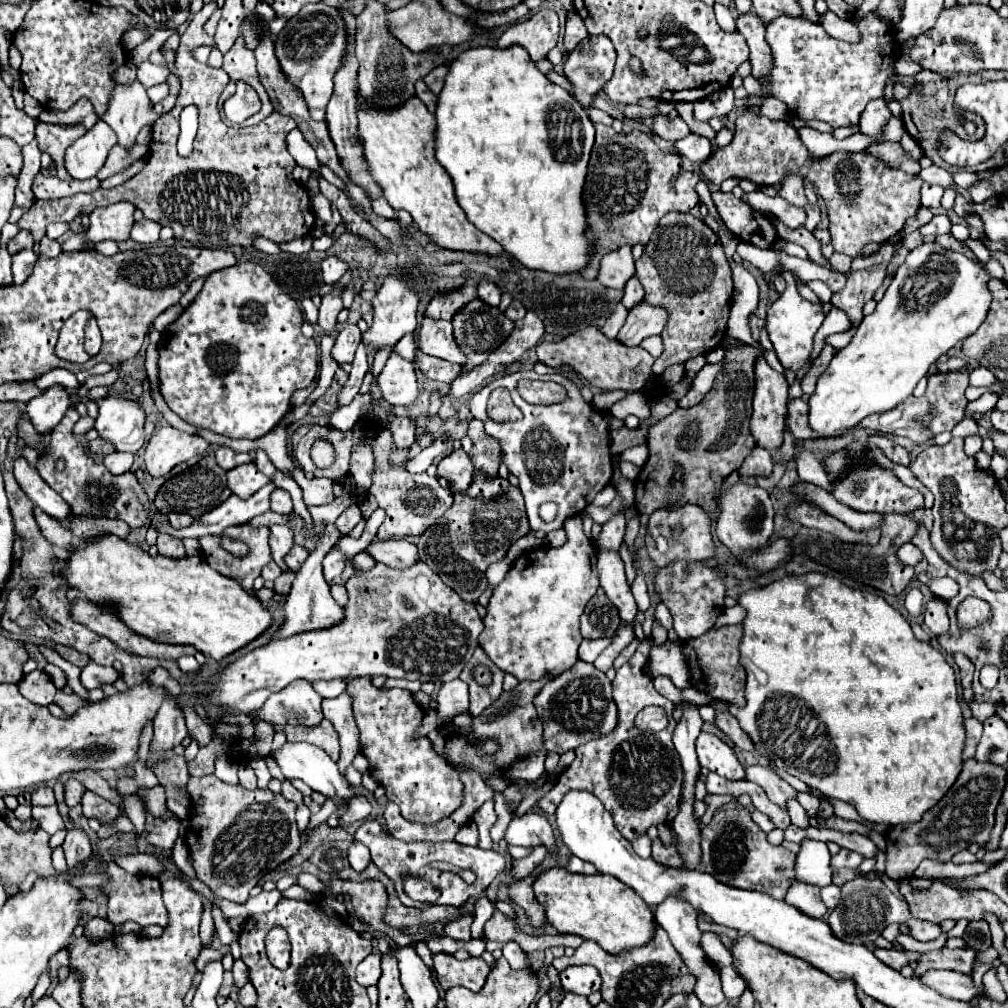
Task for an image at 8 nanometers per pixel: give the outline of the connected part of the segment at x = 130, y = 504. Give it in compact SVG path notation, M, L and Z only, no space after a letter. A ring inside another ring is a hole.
M68 410L66 416L60 420L60 424L52 430L50 446L36 464L40 476L70 504L74 514L120 518L130 528L144 526L148 520L148 508L150 508L150 500L148 500L144 488L138 484L132 470L124 472L120 476L114 476L104 468L102 462L96 462L94 458L86 456L82 444L72 434L72 426L76 424L78 418L80 416L76 410ZM58 458L62 458L66 462L66 468L62 472L56 472L56 468L54 468L54 462Z

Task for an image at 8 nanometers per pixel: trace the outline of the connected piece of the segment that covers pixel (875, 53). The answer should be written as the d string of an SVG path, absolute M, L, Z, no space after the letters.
M868 12L858 20L852 16L852 24L860 32L860 42L856 44L828 36L822 24L810 22L806 18L790 18L782 14L774 18L774 22L766 24L766 42L770 44L770 50L772 50L772 68L770 68L770 74L764 78L764 86L774 98L782 100L788 106L788 112L794 118L822 120L832 128L856 126L864 106L874 98L884 98L884 88L888 82L902 84L906 88L914 86L912 76L900 76L894 68L896 58L900 56L902 50L892 36L892 26L886 26L886 22L882 22L882 18L878 18L876 12Z

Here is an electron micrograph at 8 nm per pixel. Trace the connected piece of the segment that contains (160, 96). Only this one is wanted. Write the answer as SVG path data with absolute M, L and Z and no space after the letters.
M162 82L162 84L156 84L156 86L148 88L148 96L150 96L150 100L152 100L154 104L160 102L160 100L164 100L168 94L170 94L170 86L168 86L168 82Z

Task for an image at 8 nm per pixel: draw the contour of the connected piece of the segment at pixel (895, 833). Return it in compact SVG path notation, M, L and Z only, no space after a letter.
M964 760L962 772L946 796L930 808L920 822L890 826L886 830L886 876L892 880L912 876L924 858L948 862L956 852L970 844L986 844L994 826L994 810L1000 802L1006 782L1006 768Z

